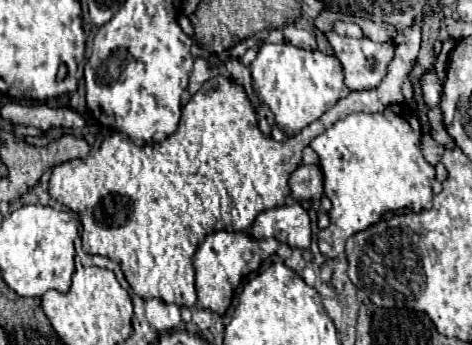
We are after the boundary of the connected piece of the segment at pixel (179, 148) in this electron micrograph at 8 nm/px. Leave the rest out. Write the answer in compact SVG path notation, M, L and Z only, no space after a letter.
M418 16L412 26L404 28L404 30L398 30L398 34L396 34L394 40L392 40L392 42L394 42L394 58L388 62L388 72L386 72L386 76L382 78L382 82L380 82L378 88L372 88L372 90L354 90L354 92L350 92L346 98L338 100L322 118L318 118L316 122L308 124L302 132L298 132L296 136L292 136L288 142L276 142L276 140L272 140L272 138L266 138L266 136L258 130L256 112L254 112L254 108L250 106L250 100L246 98L244 88L238 86L238 84L234 84L234 82L230 82L230 80L226 80L226 78L222 78L222 76L218 76L216 80L214 80L214 78L208 80L208 82L192 96L192 100L182 108L182 118L180 118L178 130L176 130L172 136L168 136L164 142L154 144L152 148L150 148L150 146L136 146L126 134L114 132L114 134L108 136L108 138L102 142L102 146L100 146L96 152L92 152L86 160L70 160L70 162L64 162L64 164L54 166L54 168L52 168L52 176L50 176L48 194L50 194L56 202L68 206L72 212L76 212L76 214L80 216L80 222L82 222L82 226L84 226L84 230L82 230L82 248L84 248L84 252L86 252L86 254L108 256L110 260L118 262L118 264L122 266L122 272L124 272L124 276L126 276L126 280L128 280L128 284L130 284L130 288L132 288L132 292L134 292L136 296L140 296L140 298L144 298L144 300L160 298L160 300L164 300L164 302L168 302L168 304L174 302L174 304L178 304L178 306L192 308L192 306L196 304L192 256L194 256L194 252L198 250L198 246L204 242L204 238L206 238L208 234L212 234L212 232L216 232L216 230L244 232L244 230L256 220L256 216L258 216L260 212L266 212L266 210L284 206L284 200L286 200L286 196L288 196L288 176L300 166L300 162L302 162L302 150L304 150L318 134L322 134L326 128L330 128L336 120L346 118L346 116L352 114L352 112L382 112L386 106L404 102L402 82L404 82L404 78L408 76L408 72L412 70L412 64L416 62L416 56L418 56L418 50L420 50L420 26L422 26L422 16Z

